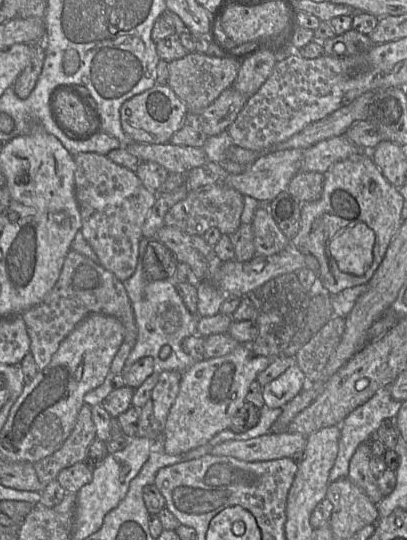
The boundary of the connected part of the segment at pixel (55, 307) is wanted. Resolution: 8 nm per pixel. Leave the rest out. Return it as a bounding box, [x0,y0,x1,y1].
[21,249,138,374]

